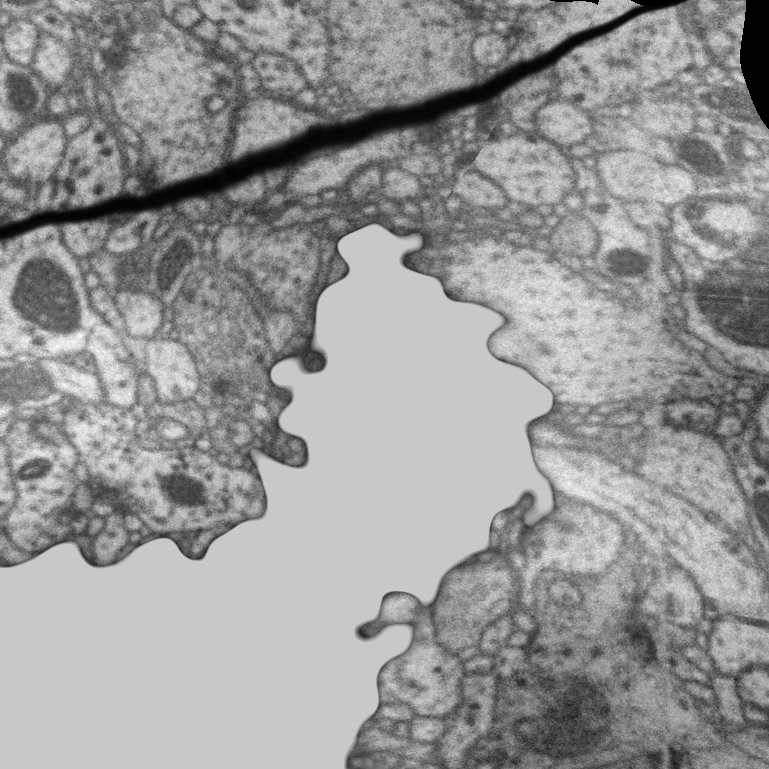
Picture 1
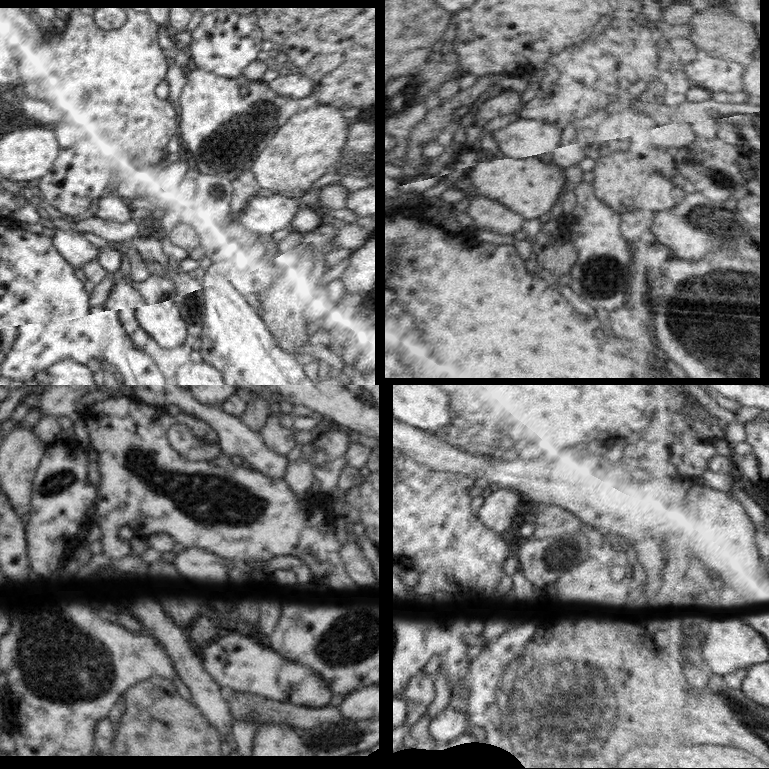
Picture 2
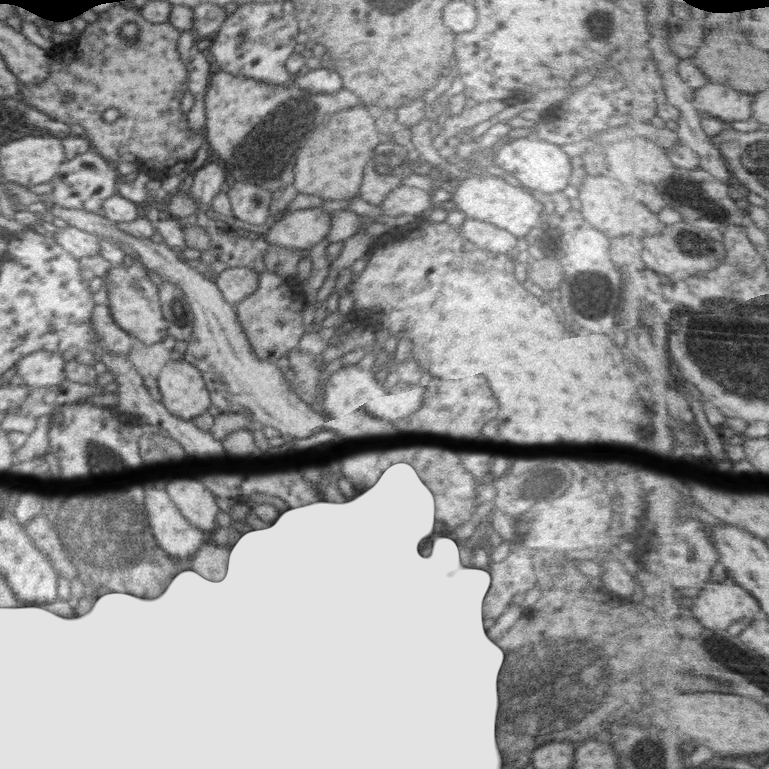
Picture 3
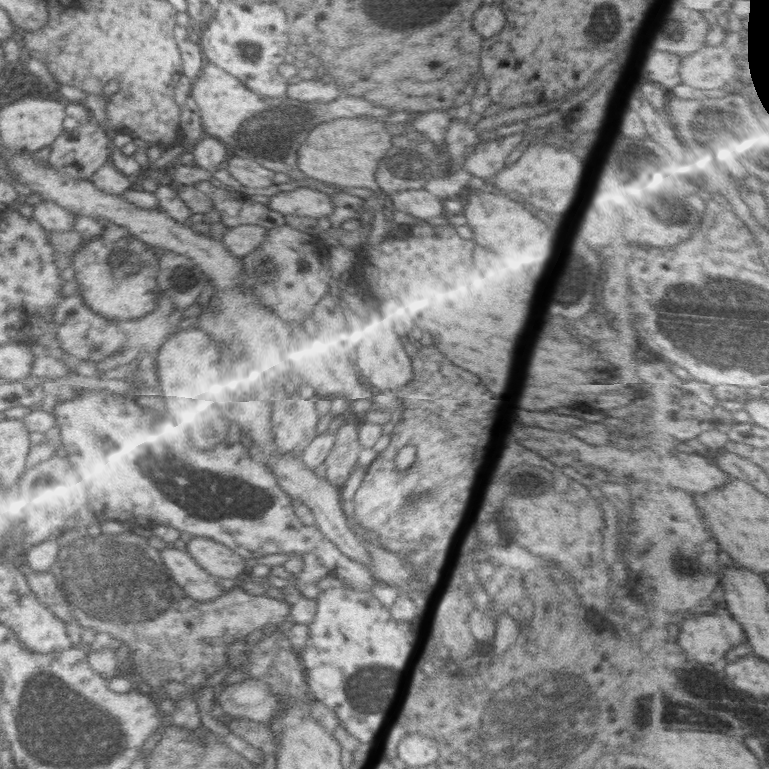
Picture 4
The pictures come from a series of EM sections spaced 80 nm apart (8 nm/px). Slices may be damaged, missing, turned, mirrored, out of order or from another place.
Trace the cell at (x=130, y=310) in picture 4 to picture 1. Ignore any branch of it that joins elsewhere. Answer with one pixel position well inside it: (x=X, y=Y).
(x=142, y=316)

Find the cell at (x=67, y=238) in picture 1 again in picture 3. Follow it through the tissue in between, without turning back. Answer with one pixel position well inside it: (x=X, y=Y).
(x=78, y=243)

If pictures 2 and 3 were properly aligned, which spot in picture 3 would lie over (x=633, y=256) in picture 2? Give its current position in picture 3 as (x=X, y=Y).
(x=626, y=281)

